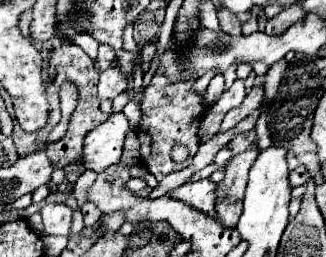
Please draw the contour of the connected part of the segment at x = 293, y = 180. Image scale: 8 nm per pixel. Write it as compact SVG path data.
M297 166L295 170L291 170L289 172L289 184L291 186L301 186L301 184L305 184L309 178L307 178L307 170L303 168L303 166Z

